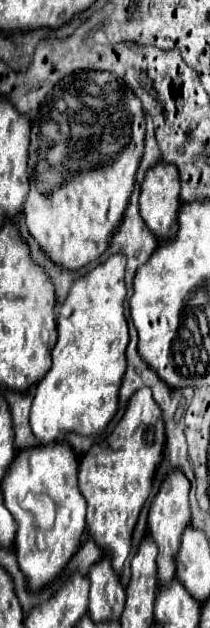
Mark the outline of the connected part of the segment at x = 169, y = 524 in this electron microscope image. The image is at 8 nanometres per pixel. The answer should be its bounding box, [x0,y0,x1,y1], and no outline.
[147,469,191,583]

